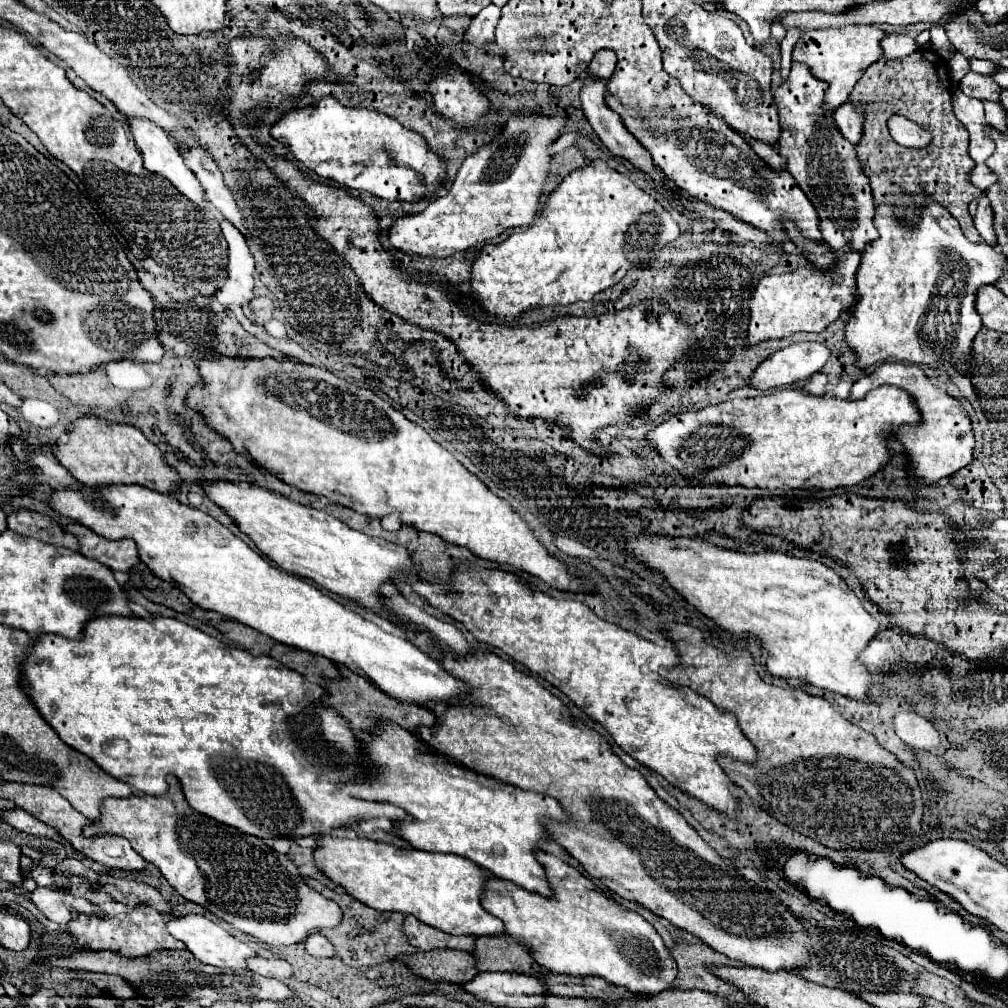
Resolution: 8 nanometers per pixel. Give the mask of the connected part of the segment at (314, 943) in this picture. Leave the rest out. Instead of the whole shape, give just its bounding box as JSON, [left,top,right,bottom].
[306,932,334,958]

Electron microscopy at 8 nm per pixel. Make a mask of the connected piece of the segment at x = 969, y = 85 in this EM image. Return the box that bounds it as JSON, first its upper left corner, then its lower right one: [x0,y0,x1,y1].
[962,72,1002,102]

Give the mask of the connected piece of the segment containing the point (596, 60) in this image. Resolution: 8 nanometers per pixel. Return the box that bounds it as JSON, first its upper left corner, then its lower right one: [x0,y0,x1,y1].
[588,50,616,80]

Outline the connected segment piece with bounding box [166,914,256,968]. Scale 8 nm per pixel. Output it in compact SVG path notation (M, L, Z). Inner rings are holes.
M188 914L182 918L172 918L166 922L168 932L186 944L186 950L194 954L196 960L200 960L202 964L210 964L210 966L218 966L218 968L246 968L246 960L250 956L256 956L254 948L234 936L230 936L226 930L222 930L218 924L214 924L212 920L204 918L204 916L196 916L196 914Z

